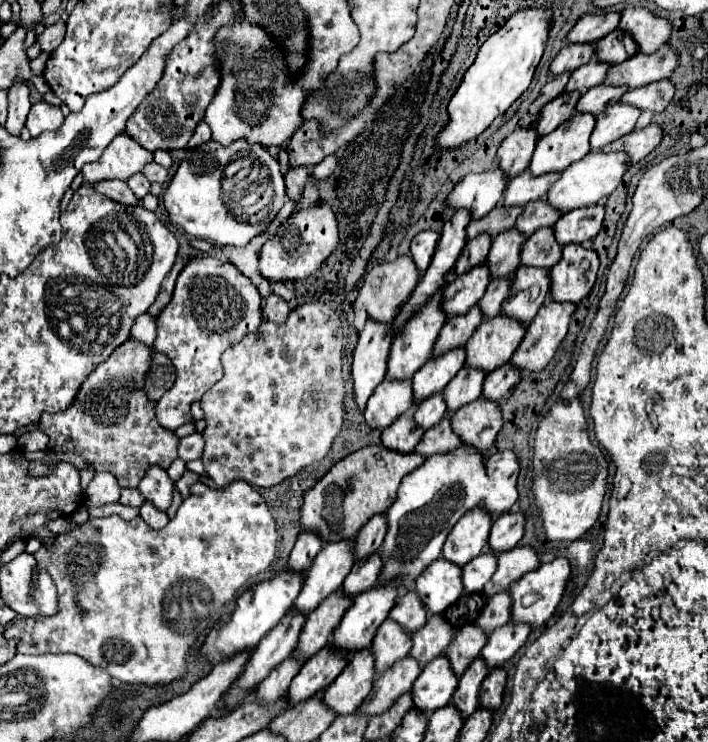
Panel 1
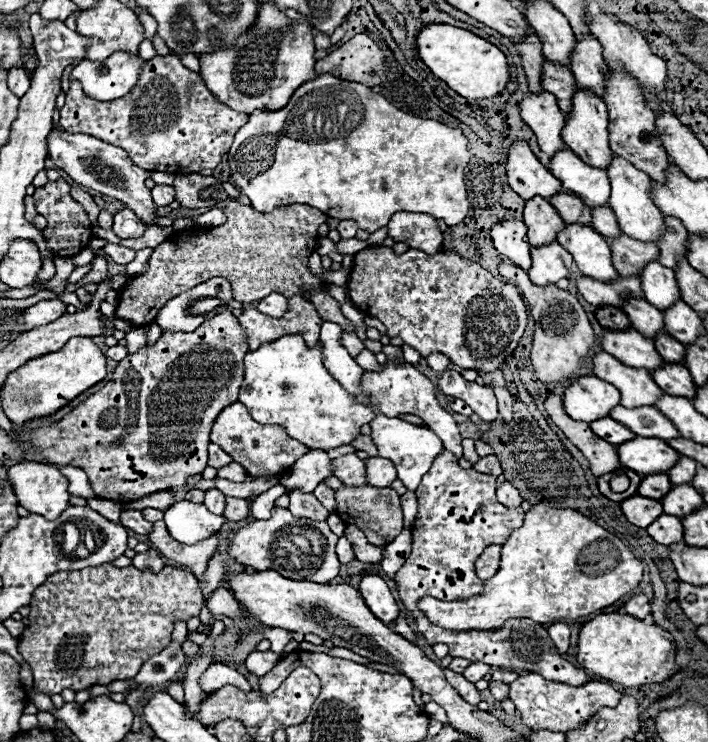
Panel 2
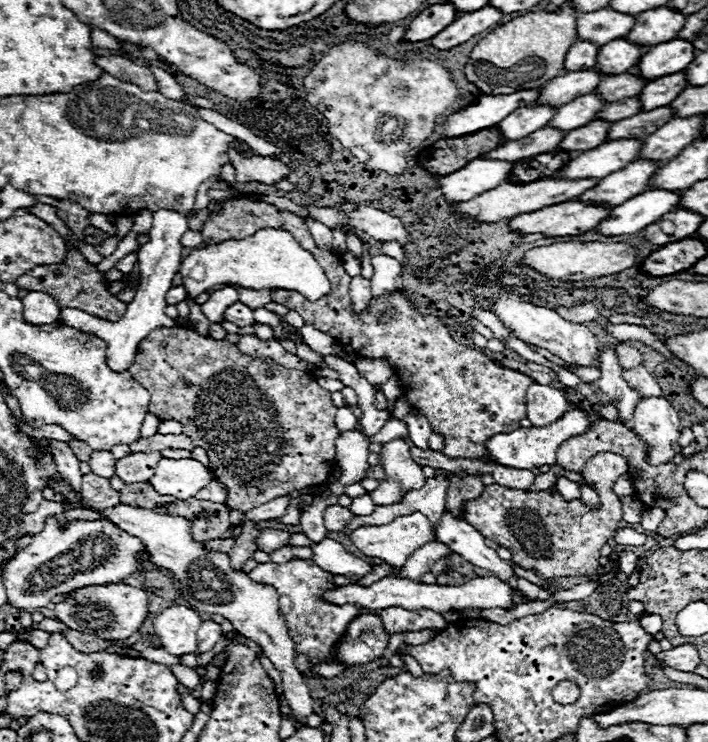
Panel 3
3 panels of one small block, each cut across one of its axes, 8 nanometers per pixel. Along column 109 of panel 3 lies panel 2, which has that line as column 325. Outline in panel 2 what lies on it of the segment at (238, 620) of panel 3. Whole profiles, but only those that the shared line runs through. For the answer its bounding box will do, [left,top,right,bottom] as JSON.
[288,490,330,520]

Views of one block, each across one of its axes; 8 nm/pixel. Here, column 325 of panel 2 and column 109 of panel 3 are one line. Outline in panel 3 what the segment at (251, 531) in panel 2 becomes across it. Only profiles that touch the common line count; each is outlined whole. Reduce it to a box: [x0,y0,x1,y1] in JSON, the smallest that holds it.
[4,518,150,610]

